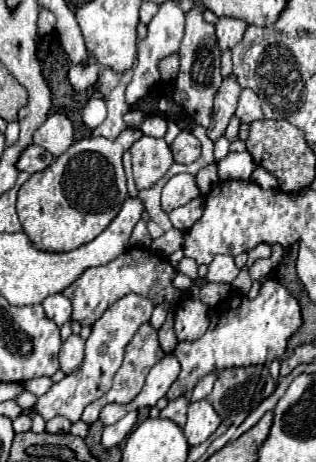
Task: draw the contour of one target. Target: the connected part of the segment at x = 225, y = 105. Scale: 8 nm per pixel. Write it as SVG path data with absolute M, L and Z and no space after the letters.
M235 75L223 79L223 85L215 97L215 111L211 117L211 125L207 127L207 137L215 143L219 137L225 135L229 119L235 115L237 99L239 99L241 87L235 81Z

